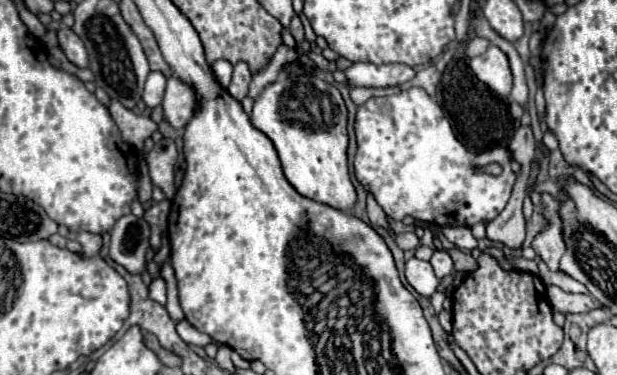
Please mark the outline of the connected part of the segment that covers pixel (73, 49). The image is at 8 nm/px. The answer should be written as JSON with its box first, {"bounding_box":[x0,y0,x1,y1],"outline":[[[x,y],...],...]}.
{"bounding_box":[58,27,88,69],"outline":[[[64,27],[58,31],[58,41],[70,63],[74,63],[80,69],[88,67],[88,51],[86,51],[84,43],[80,41],[80,37],[76,37],[76,33],[72,33],[68,27]]]}

